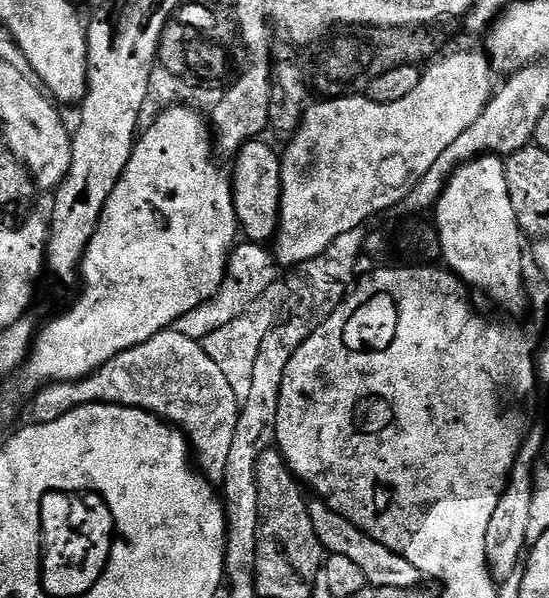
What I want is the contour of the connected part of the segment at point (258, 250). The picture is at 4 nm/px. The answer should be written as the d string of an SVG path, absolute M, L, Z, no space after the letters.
M237 243L229 253L229 261L225 264L225 274L220 287L207 298L195 311L187 311L175 326L178 333L187 335L187 339L204 342L211 331L219 331L219 327L227 327L239 315L243 315L256 301L262 300L265 293L273 284L278 284L279 266L276 257L264 244L261 243Z

